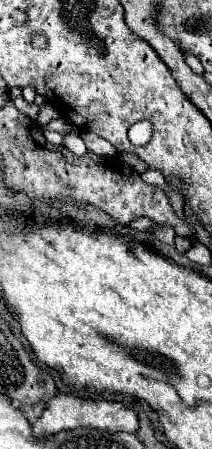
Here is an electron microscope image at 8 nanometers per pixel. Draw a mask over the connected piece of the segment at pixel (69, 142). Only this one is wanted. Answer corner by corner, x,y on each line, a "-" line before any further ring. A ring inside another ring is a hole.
66,134
64,136
64,146
74,152
76,156
82,156
86,152
86,144
82,142
82,138
78,134

